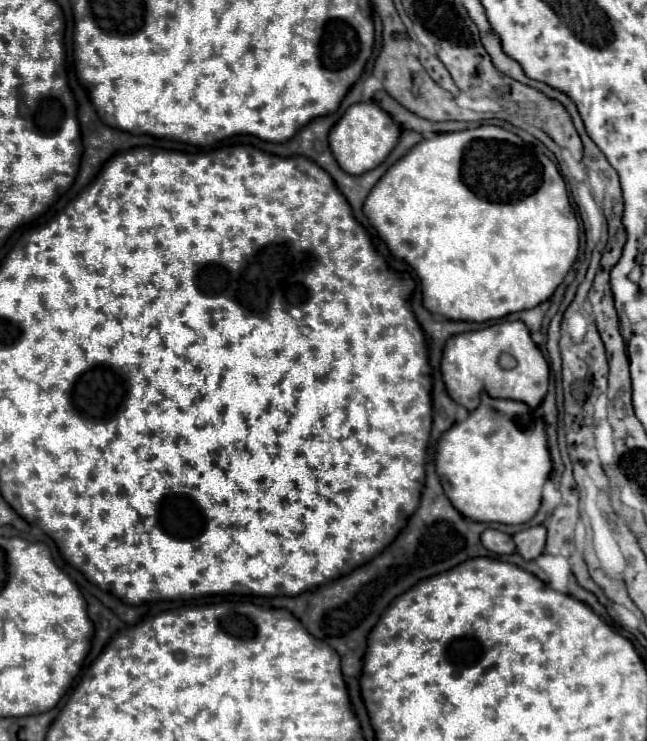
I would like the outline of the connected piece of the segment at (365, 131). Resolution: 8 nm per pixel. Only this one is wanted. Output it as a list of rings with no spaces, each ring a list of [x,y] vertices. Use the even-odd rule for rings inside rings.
[[[355,103],[329,131],[329,147],[345,173],[361,175],[375,169],[399,141],[399,125],[377,103]]]

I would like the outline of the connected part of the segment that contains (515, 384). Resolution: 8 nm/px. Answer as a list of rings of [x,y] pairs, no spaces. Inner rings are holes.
[[[501,321],[485,329],[453,335],[443,349],[441,377],[447,395],[467,411],[477,409],[483,391],[493,399],[513,399],[537,407],[549,389],[549,365],[521,321]],[[503,353],[513,355],[517,367],[503,369],[497,361]]]

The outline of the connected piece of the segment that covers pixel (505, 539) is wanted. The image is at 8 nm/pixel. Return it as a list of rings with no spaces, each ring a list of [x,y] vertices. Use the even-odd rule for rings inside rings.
[[[485,529],[481,533],[481,545],[495,555],[509,555],[515,551],[513,539],[509,535],[497,531],[497,529]]]

